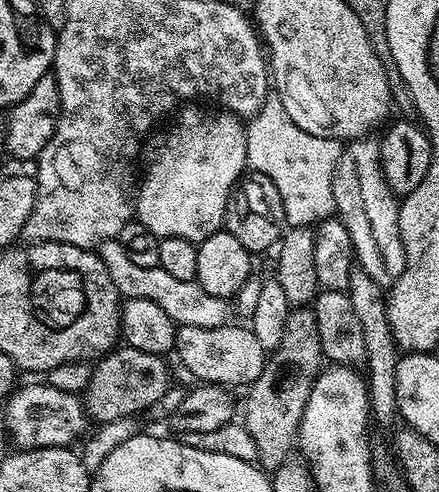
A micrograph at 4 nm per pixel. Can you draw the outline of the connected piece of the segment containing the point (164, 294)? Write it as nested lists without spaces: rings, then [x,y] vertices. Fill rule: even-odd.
[[[116,239],[102,241],[99,246],[99,256],[103,267],[107,267],[107,275],[111,275],[111,283],[115,283],[115,287],[122,298],[151,299],[151,303],[155,303],[158,307],[163,307],[163,311],[167,311],[167,315],[171,315],[171,319],[179,327],[182,325],[186,325],[187,327],[219,327],[220,325],[230,324],[230,302],[223,297],[207,295],[207,291],[203,291],[203,287],[196,280],[175,279],[170,273],[163,271],[160,265],[156,265],[155,267],[138,267],[136,263],[127,256],[127,251],[123,251],[123,247]]]

